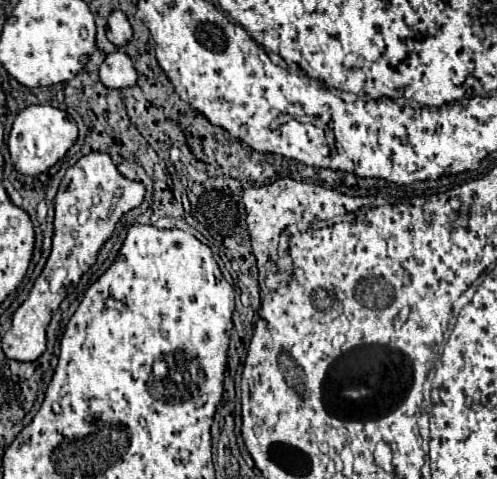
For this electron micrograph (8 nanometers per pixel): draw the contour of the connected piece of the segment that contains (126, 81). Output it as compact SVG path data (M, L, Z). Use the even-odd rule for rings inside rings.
M113 51L105 57L101 69L99 69L101 83L111 89L125 89L137 83L137 71L133 67L133 61L123 51Z

